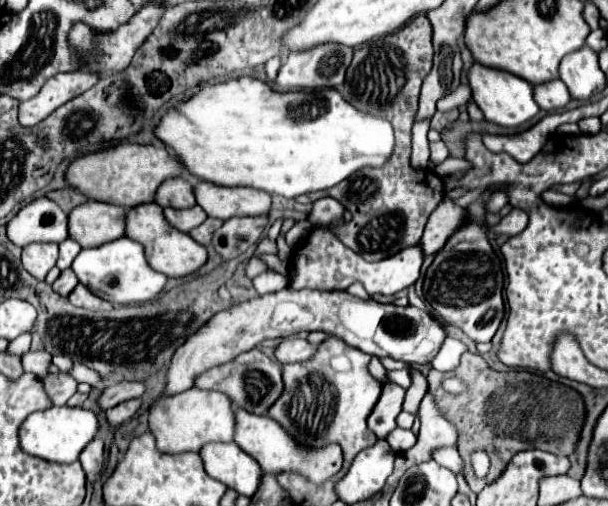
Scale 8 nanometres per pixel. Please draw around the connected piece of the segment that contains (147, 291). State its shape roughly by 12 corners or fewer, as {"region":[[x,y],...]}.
{"region":[[128,237],[82,249],[72,269],[114,305],[152,301],[168,281]]}

